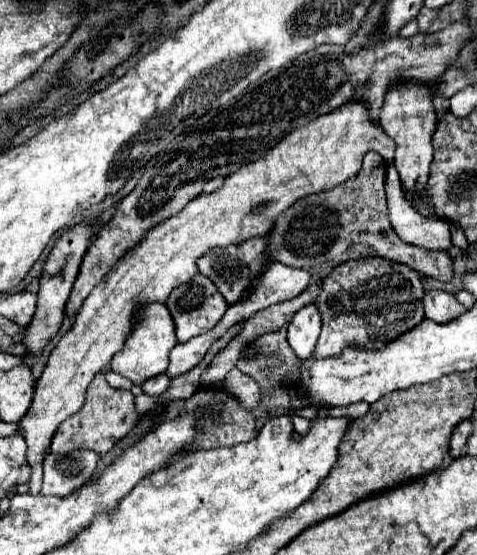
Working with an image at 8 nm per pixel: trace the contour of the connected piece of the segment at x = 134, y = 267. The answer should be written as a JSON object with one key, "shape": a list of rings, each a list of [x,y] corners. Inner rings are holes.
{"shape":[[[343,104],[343,108],[295,128],[263,158],[227,176],[219,190],[199,194],[177,216],[171,216],[147,232],[143,242],[109,270],[103,282],[83,302],[73,328],[51,352],[47,366],[37,380],[33,402],[19,422],[19,434],[27,442],[31,494],[41,492],[43,460],[55,430],[63,420],[83,408],[87,386],[123,348],[123,342],[133,328],[131,320],[135,320],[135,310],[141,304],[165,302],[173,288],[185,284],[199,272],[195,262],[209,248],[241,244],[243,240],[265,236],[275,218],[303,196],[335,188],[337,184],[355,178],[365,152],[371,150],[379,152],[387,162],[393,162],[395,142],[369,118],[363,104]],[[257,204],[269,204],[261,216],[251,214],[251,208]]]}

